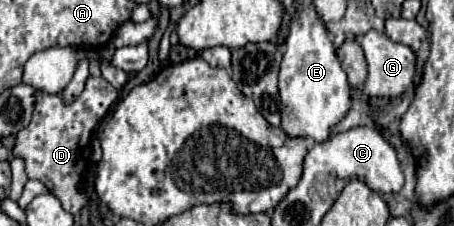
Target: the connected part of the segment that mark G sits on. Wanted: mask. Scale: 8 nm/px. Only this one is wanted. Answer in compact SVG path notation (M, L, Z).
M368 31L366 37L360 39L360 47L366 55L368 65L368 79L366 79L366 95L372 99L392 99L402 95L414 79L416 73L416 55L410 47L404 47L402 43L390 41L384 33Z

